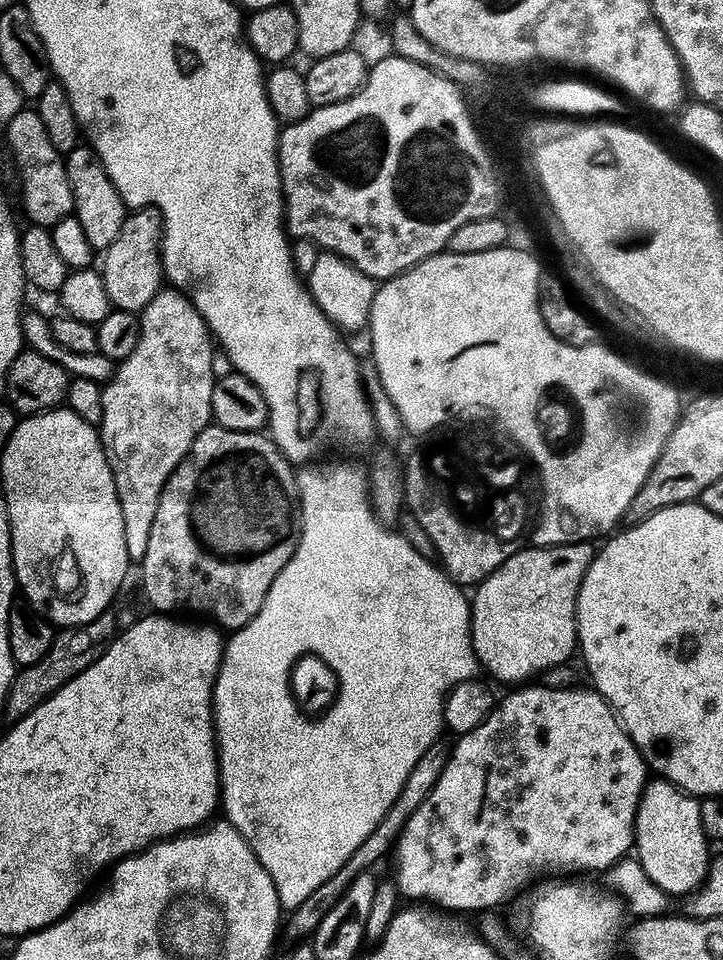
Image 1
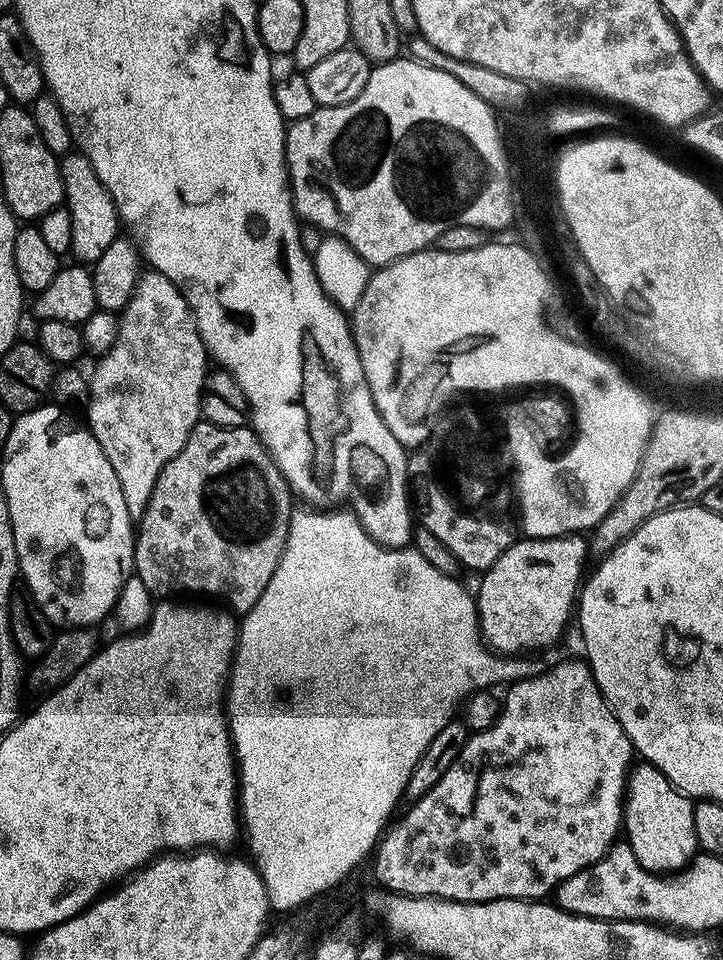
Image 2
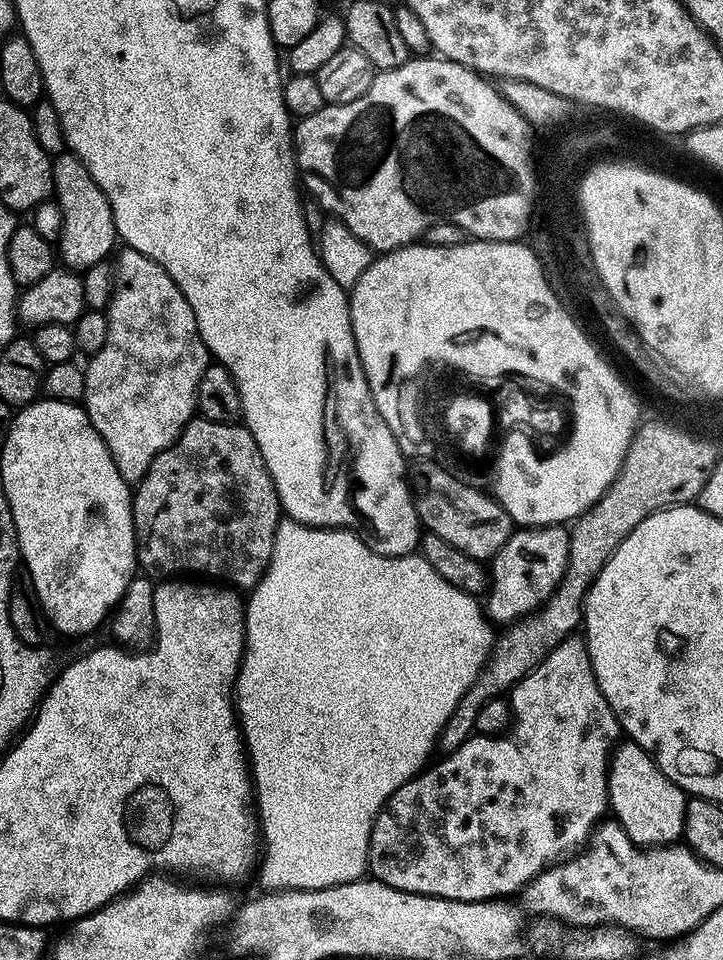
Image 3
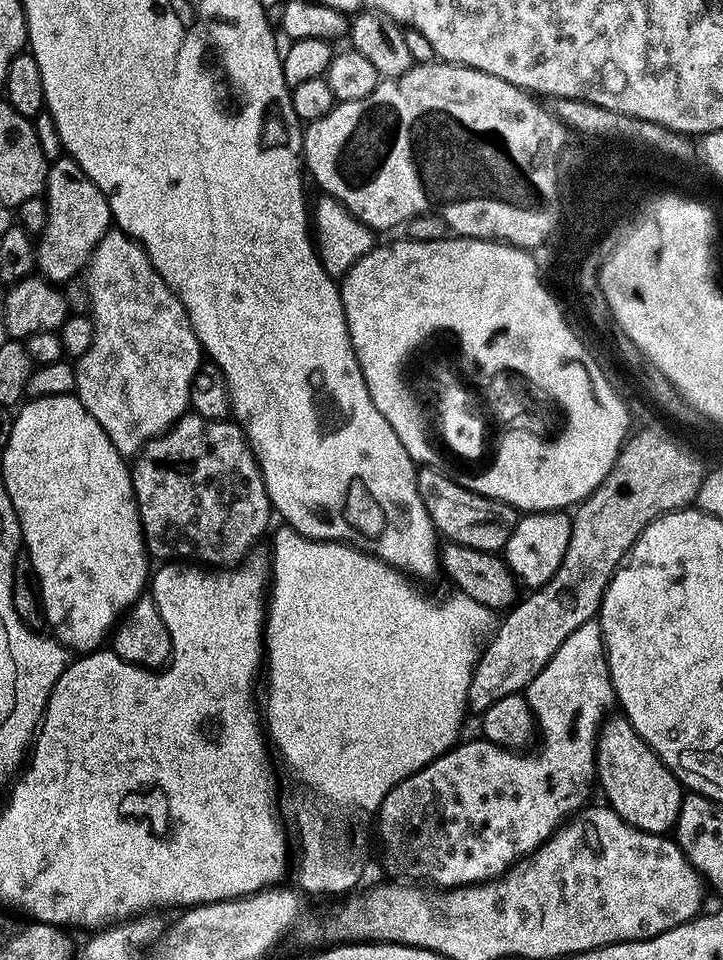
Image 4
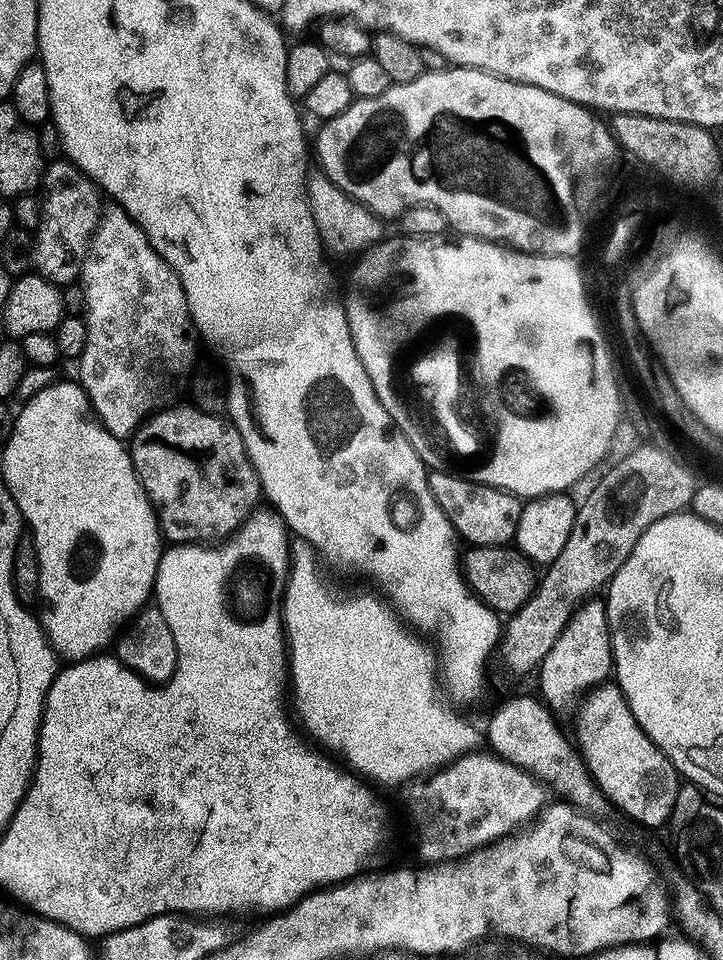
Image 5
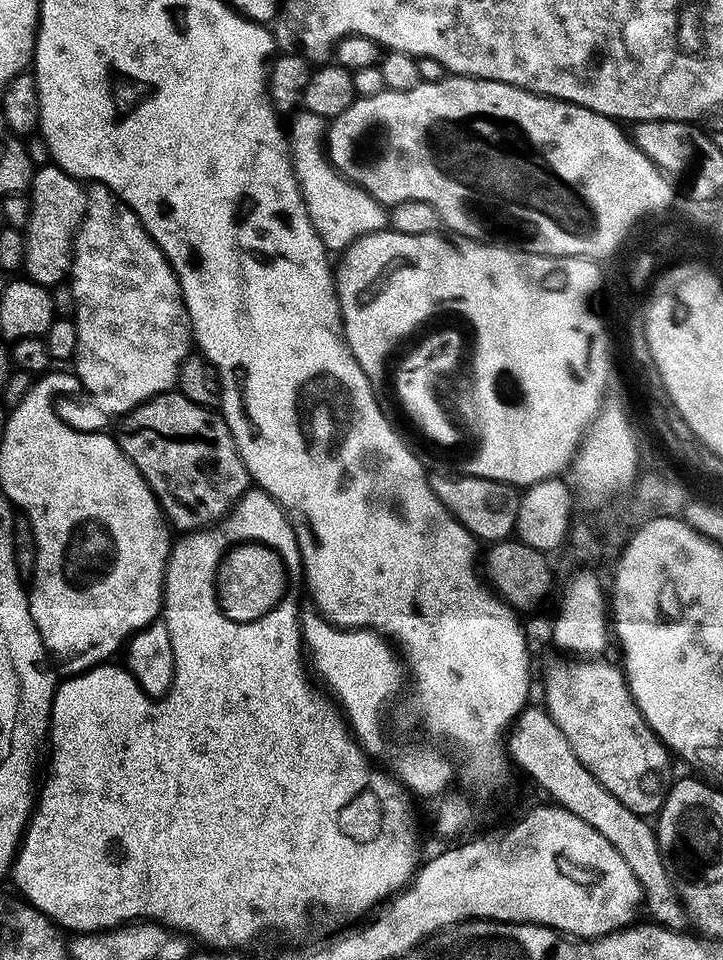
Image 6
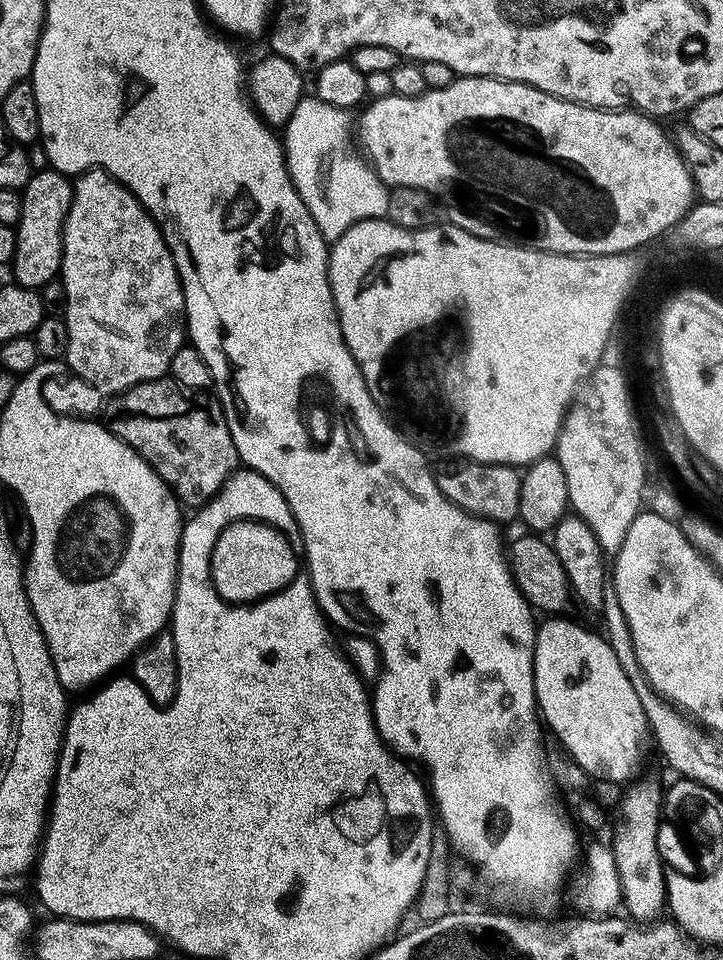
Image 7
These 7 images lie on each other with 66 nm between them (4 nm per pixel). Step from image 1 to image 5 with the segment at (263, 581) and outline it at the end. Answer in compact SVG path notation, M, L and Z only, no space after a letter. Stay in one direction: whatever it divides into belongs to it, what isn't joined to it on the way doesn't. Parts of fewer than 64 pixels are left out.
M184 404L177 408L164 406L153 411L132 433L127 445L128 455L132 457L132 469L136 471L140 486L148 495L161 537L165 541L202 545L223 542L248 519L253 509L259 505L256 503L262 500L260 479L257 478L254 466L248 460L248 451L244 449L242 438L232 423L219 415L201 412L198 408Z

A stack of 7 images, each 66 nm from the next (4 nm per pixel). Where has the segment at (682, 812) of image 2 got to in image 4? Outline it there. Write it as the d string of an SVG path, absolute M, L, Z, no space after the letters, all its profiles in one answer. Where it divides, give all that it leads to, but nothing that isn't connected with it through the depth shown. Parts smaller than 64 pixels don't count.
M622 714L609 715L600 725L600 734L596 737L596 780L598 788L604 791L604 796L608 799L605 800L607 807L616 811L624 819L625 824L640 832L657 834L675 829L682 799L682 785Z

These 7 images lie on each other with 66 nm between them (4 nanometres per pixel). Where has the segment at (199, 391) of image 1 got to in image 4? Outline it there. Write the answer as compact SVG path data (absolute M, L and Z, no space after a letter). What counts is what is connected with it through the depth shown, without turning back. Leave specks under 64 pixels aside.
M109 230L104 236L104 240L96 248L95 255L92 256L90 273L92 272L92 309L90 315L94 326L94 342L90 342L90 350L79 357L76 364L76 391L75 395L80 397L81 402L86 406L88 413L106 430L110 442L125 458L132 458L139 453L144 445L150 443L156 436L161 436L167 432L181 416L185 415L190 408L190 386L194 382L194 374L198 371L202 363L202 349L200 340L196 336L196 331L192 325L192 320L188 316L188 309L180 301L180 295L171 283L166 279L163 272L154 263L148 251L141 244L133 240L126 232L119 230Z

